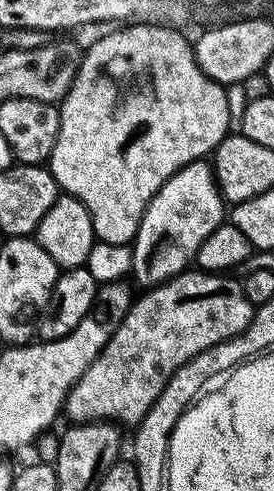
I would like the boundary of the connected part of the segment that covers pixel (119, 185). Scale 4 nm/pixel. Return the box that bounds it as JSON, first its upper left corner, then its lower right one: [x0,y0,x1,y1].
[47,24,230,244]

